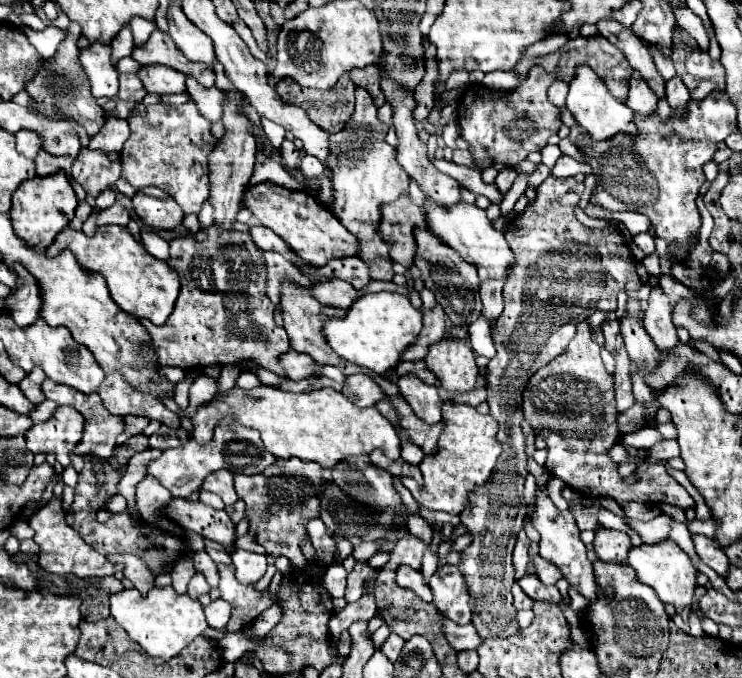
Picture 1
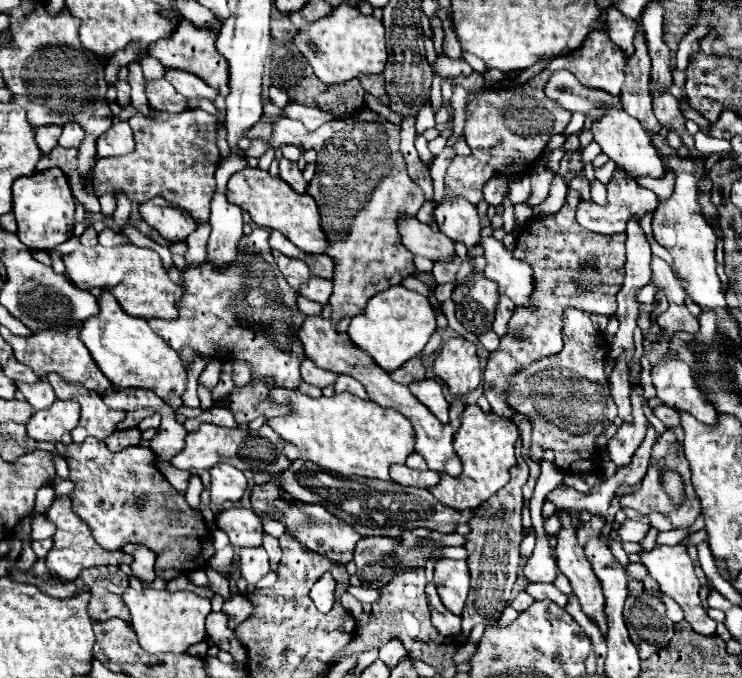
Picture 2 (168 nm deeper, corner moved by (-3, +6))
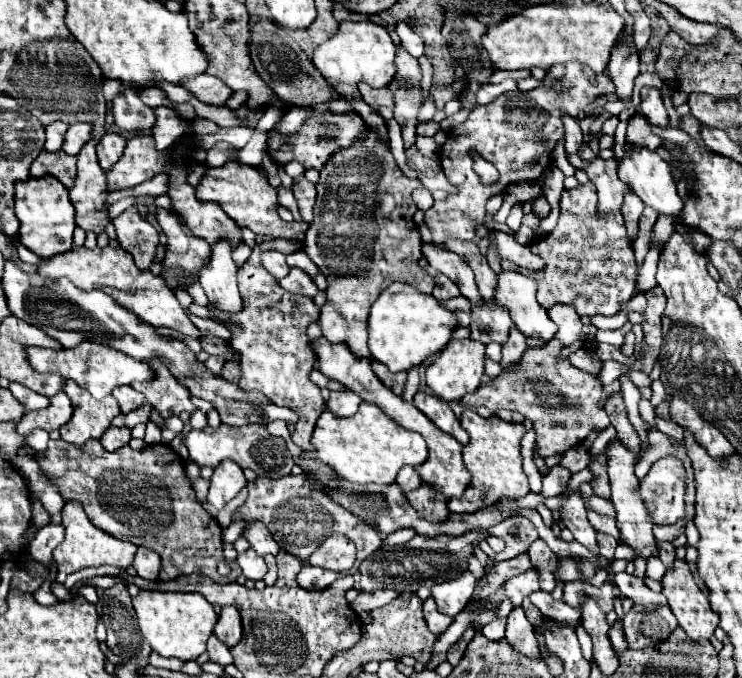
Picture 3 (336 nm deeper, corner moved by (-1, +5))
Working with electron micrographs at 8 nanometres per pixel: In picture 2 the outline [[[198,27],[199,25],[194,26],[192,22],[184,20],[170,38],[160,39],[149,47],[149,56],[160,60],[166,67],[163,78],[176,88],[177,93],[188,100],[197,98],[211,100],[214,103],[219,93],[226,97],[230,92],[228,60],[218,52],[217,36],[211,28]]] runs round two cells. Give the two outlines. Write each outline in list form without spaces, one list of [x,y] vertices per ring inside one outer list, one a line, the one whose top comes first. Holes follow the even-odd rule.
[[[184,20],[179,28],[170,35],[170,38],[160,39],[149,47],[149,56],[160,60],[166,69],[184,70],[184,72],[198,76],[226,97],[230,92],[228,60],[225,60],[224,56],[221,56],[218,52],[216,46],[217,36],[210,30],[211,28],[198,27],[199,25],[194,26],[192,22]]]
[[[167,69],[163,78],[176,88],[177,93],[182,94],[188,100],[197,98],[211,100],[214,103],[219,94],[216,88],[212,88],[212,85],[206,84],[198,76],[184,72],[184,70]]]

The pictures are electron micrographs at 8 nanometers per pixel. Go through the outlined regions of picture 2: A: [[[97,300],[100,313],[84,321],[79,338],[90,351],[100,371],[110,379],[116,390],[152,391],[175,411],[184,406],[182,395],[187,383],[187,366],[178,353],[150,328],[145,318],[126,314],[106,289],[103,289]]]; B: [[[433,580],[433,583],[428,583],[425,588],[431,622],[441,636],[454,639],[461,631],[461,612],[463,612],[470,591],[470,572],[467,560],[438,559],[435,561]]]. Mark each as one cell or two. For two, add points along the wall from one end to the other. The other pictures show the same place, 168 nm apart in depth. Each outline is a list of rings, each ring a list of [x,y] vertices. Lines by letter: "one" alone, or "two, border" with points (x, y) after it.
A: one
B: two, border (433, 582), (439, 600), (453, 613), (460, 615)

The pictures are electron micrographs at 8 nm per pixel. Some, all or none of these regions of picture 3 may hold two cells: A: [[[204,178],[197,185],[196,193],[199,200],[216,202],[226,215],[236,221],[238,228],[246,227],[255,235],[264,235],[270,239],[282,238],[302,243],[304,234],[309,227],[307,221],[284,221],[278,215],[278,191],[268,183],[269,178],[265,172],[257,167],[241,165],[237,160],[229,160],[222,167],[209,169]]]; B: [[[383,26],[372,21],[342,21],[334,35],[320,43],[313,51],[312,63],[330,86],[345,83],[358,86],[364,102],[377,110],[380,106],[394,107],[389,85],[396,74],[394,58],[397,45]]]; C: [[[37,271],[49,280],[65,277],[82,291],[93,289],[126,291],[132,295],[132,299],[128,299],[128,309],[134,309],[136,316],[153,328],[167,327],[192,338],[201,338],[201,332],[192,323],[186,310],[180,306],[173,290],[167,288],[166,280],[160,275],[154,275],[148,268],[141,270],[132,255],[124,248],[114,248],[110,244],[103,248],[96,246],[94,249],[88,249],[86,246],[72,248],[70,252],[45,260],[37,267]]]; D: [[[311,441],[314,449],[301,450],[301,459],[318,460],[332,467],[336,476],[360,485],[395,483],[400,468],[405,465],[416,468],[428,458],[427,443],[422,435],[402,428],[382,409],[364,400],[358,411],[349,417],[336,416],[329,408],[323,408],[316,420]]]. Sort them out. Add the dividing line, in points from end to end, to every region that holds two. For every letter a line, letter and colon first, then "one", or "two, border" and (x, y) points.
A: one
B: two, border (357, 85), (362, 82), (371, 87), (386, 86)
C: one
D: one

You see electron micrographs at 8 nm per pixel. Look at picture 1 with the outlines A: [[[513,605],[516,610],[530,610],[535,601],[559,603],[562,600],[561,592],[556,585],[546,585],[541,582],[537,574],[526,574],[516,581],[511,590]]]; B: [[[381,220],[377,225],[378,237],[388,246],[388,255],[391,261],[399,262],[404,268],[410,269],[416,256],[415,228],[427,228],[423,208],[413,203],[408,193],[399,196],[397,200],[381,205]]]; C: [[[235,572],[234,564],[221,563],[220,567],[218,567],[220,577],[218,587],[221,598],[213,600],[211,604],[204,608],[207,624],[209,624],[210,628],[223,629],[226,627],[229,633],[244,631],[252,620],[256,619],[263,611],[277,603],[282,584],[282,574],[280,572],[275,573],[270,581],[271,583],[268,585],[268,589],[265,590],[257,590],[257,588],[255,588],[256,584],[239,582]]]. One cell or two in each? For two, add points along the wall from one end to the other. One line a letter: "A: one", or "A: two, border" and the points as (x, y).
A: two, border (518, 582), (518, 585), (535, 600)
B: one
C: two, border (221, 598), (231, 607), (226, 627)

